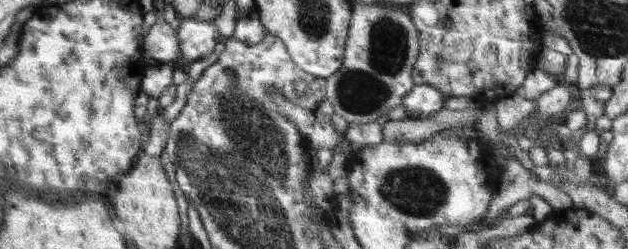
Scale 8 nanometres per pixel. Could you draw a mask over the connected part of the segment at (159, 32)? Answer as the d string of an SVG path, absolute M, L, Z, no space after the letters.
M159 19L144 37L144 53L152 56L153 59L164 62L177 60L181 56L177 30L181 25L180 20L174 19L168 23Z

